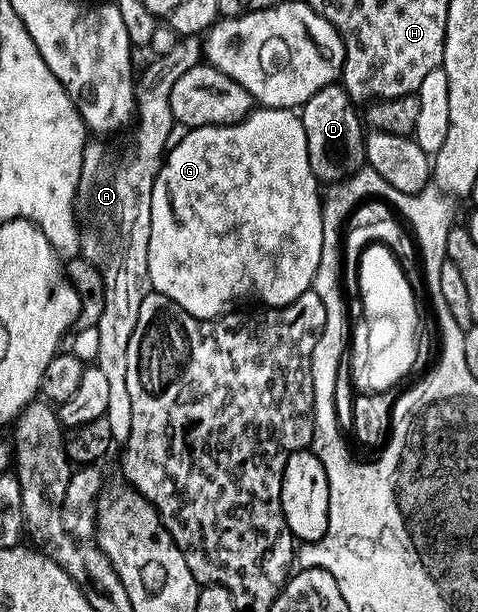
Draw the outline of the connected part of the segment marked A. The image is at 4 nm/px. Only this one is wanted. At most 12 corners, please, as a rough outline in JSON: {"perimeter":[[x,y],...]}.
{"perimeter":[[185,36],[135,78],[133,143],[85,143],[80,257],[103,276],[95,365],[114,443],[131,432],[127,344],[151,293],[151,188]]}

